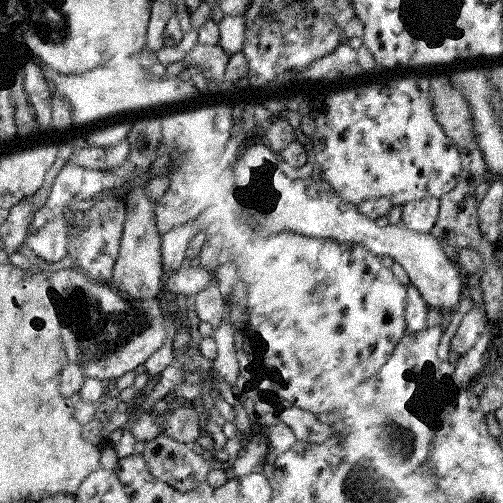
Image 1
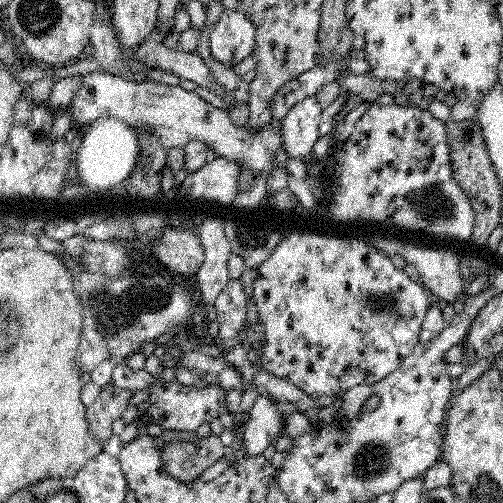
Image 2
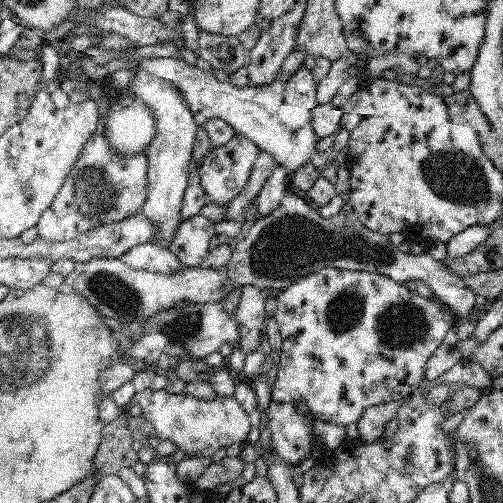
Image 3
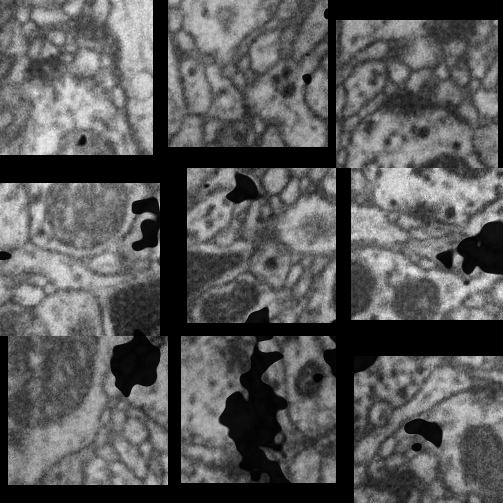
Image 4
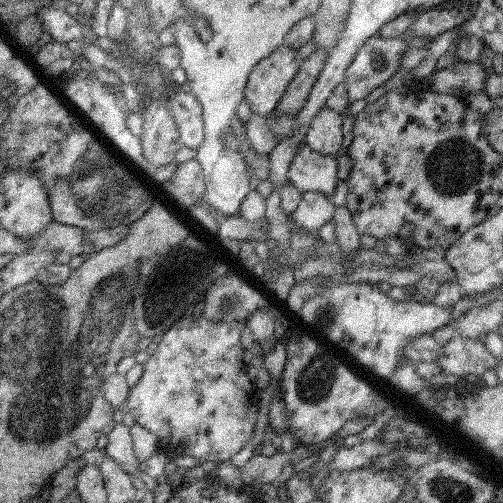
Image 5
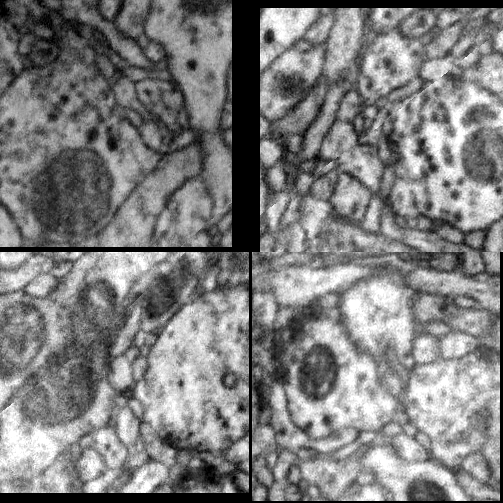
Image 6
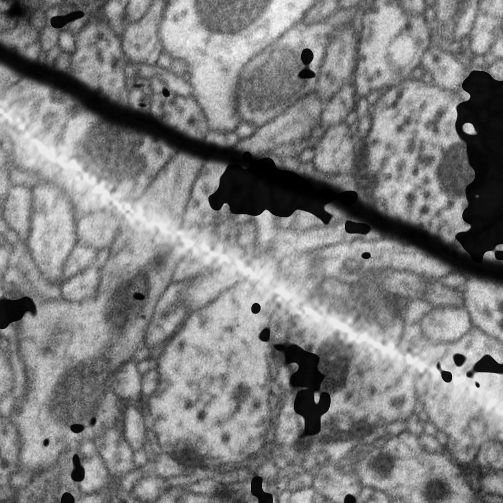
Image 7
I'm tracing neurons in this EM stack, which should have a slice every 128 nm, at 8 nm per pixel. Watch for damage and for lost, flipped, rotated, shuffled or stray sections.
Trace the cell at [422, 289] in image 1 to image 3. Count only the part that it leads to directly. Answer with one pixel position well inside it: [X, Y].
[295, 241]

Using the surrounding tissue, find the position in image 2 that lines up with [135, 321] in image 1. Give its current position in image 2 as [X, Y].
[137, 302]

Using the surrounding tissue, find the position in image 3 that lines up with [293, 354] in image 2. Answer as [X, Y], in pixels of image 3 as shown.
[304, 378]

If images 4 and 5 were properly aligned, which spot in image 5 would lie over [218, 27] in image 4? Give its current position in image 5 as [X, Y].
[214, 62]

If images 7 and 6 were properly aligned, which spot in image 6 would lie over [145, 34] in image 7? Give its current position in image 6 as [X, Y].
[129, 24]

